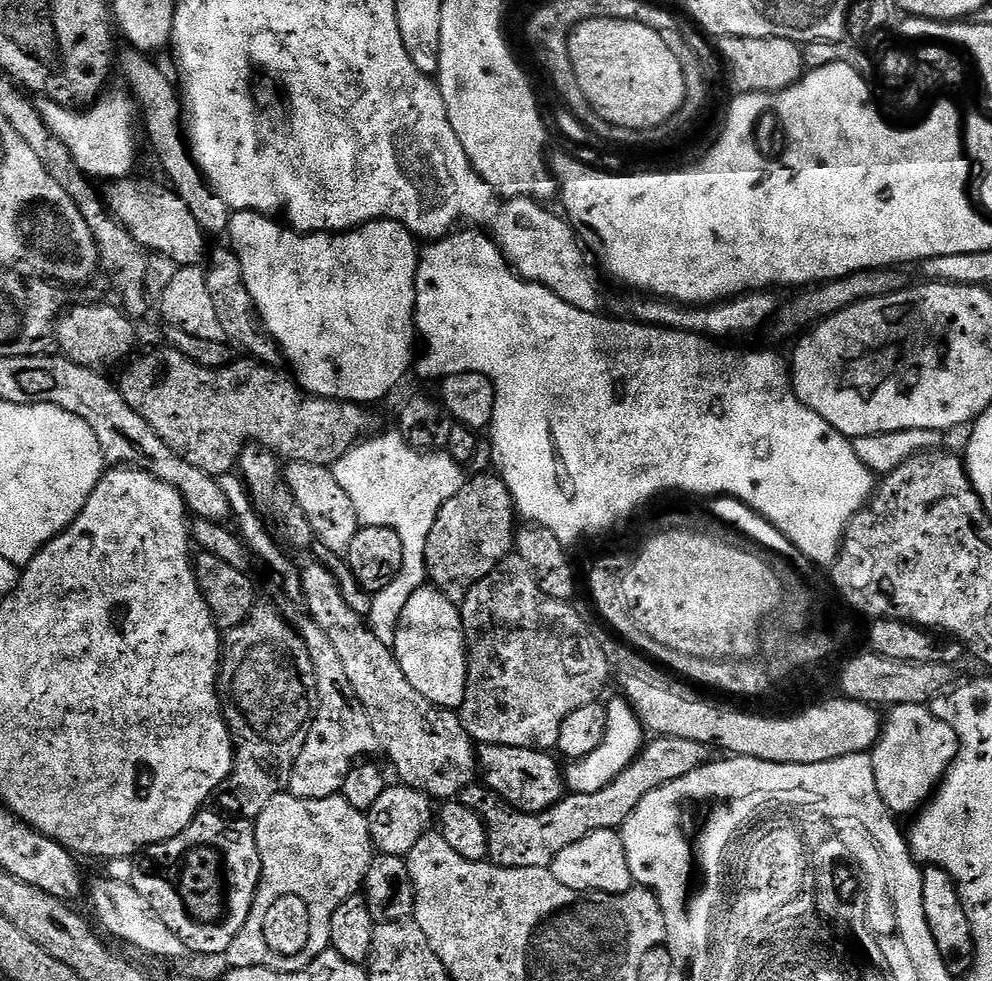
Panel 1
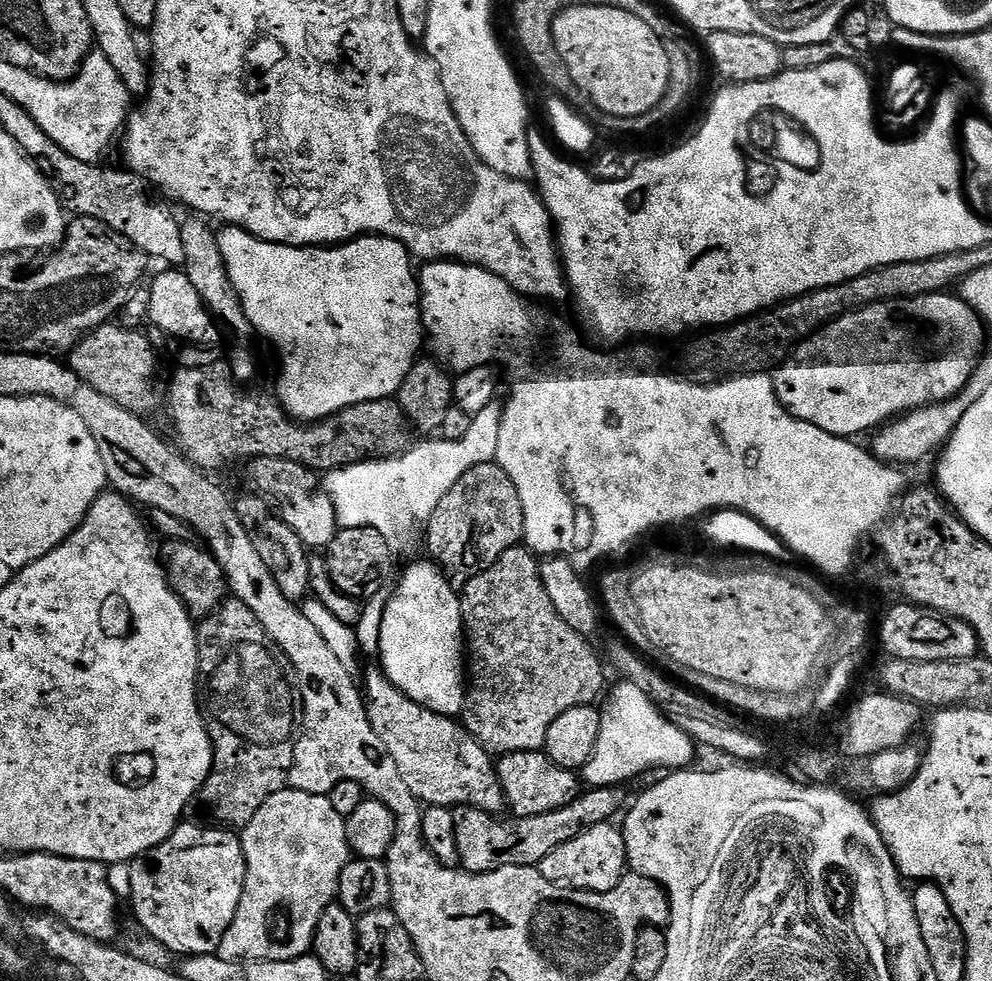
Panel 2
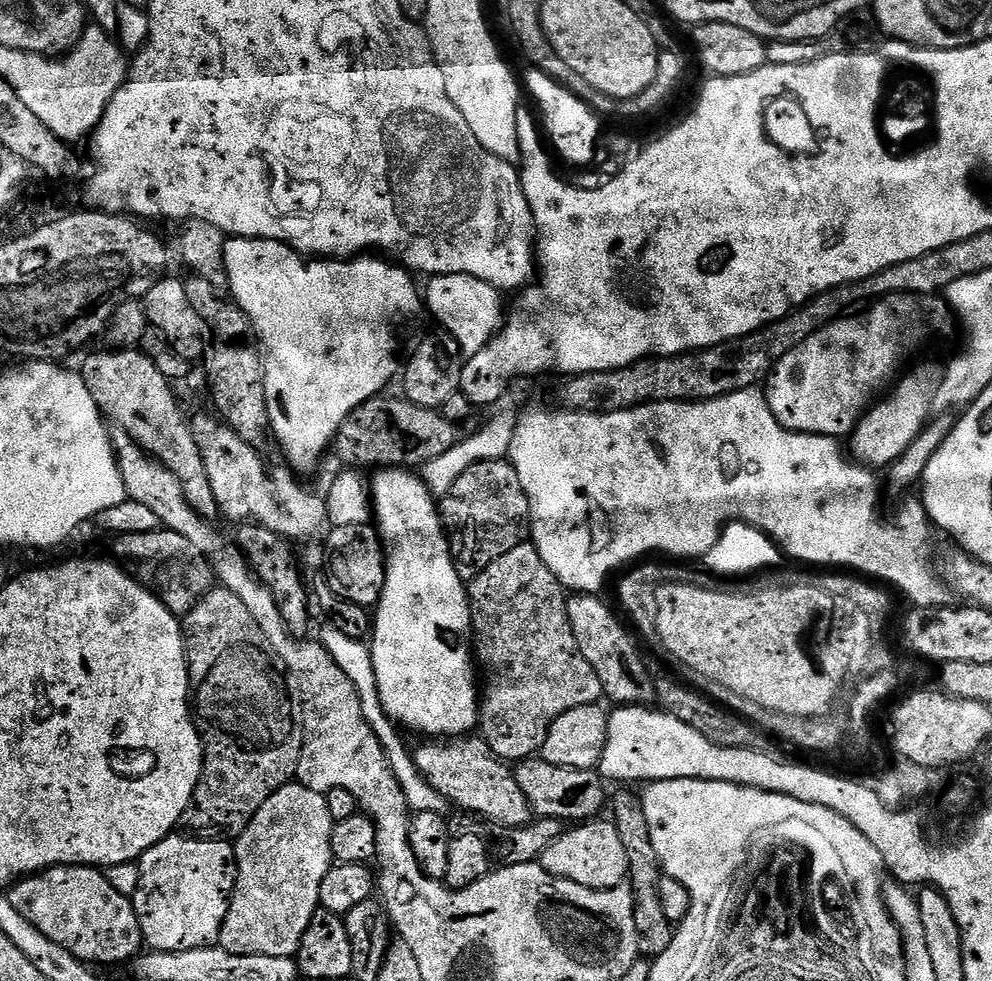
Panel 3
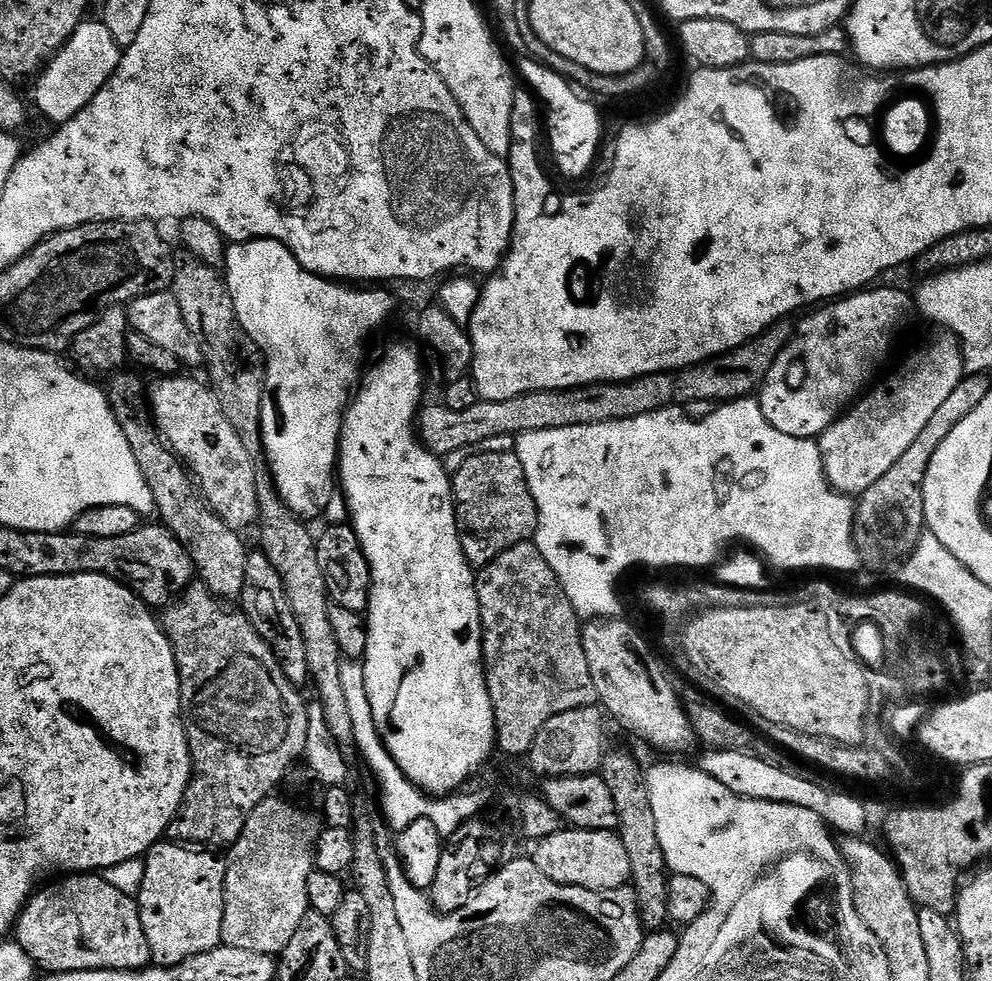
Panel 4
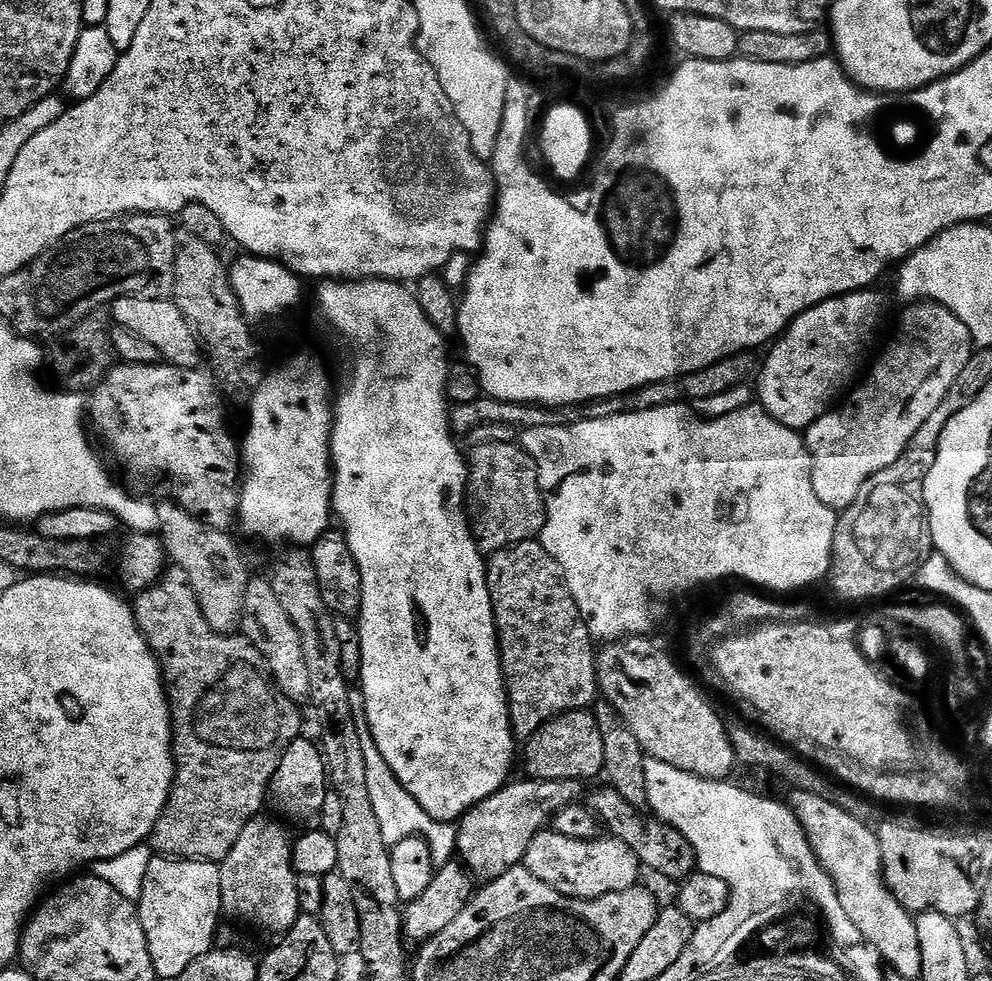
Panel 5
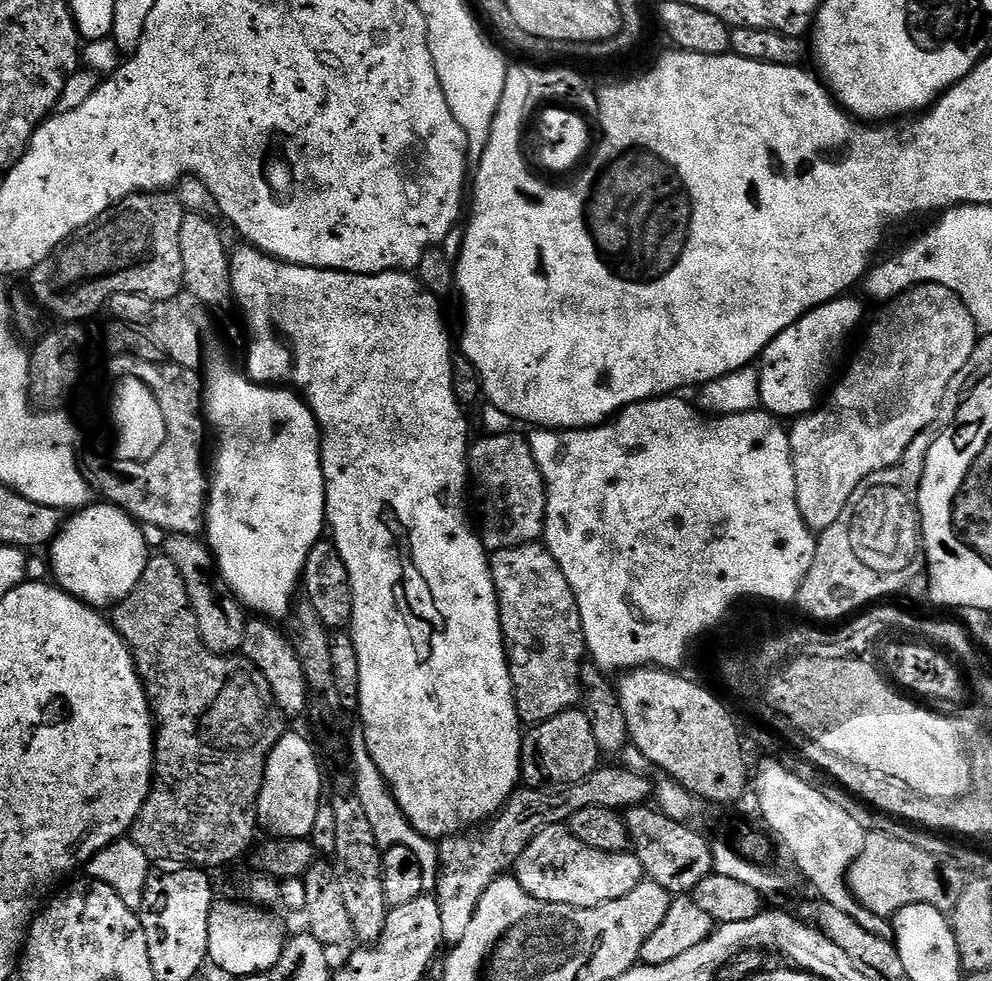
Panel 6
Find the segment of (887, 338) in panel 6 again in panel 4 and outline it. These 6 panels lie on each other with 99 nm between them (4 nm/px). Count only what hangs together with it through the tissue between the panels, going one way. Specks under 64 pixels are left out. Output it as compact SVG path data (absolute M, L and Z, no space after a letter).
M947 330L939 334L941 336L926 341L917 352L910 353L897 366L896 372L890 373L867 394L861 395L819 436L824 473L836 492L858 498L866 490L870 490L870 486L874 486L874 482L878 482L878 478L882 478L882 474L886 474L886 470L890 470L890 466L894 466L894 462L898 462L898 458L902 458L906 450L910 450L918 434L922 434L926 422L930 422L932 415L942 407L942 402L946 402L946 397L954 390L954 386L958 386L958 382L964 379L966 373L959 340Z

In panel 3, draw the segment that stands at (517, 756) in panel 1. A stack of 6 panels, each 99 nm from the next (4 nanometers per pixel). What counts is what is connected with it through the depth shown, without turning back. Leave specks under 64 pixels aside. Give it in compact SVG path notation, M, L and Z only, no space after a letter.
M529 758L519 761L514 768L518 787L532 807L537 817L545 820L559 820L561 822L587 822L599 817L605 811L606 796L601 777L591 768L578 770L577 768L563 768L550 766L550 762L539 758Z

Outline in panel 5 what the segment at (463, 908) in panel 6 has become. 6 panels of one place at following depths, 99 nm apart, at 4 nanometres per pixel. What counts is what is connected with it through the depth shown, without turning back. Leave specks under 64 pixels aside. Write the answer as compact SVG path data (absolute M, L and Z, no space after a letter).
M513 779L505 784L490 794L490 798L475 804L458 821L456 852L464 867L477 877L480 875L481 881L496 880L506 874L508 868L521 867L526 850L536 835L549 827L558 810L577 803L586 792L585 785L578 780L523 779Z

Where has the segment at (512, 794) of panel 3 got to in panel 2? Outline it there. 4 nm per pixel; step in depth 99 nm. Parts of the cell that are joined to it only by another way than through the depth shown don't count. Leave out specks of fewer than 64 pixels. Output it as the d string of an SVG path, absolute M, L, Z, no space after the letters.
M373 666L373 668L365 674L364 680L362 679L362 692L366 697L366 703L368 706L368 721L370 721L374 726L374 730L378 734L378 738L382 738L382 742L386 746L386 750L390 750L390 758L394 758L394 763L398 765L398 771L401 772L402 778L406 782L406 786L410 786L410 794L414 794L417 800L433 808L450 808L455 810L461 806L467 806L469 808L477 808L483 812L490 812L493 814L500 814L505 811L506 799L502 788L502 782L498 778L498 774L496 773L496 769L494 767L493 757L490 755L488 749L480 745L480 743L478 743L478 741L471 736L468 729L464 727L463 723L457 722L451 716L443 716L434 710L424 708L418 702L414 702L406 694L399 692L394 686L394 682L390 682L387 676L384 675L383 671L376 666Z

